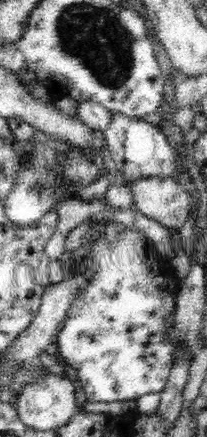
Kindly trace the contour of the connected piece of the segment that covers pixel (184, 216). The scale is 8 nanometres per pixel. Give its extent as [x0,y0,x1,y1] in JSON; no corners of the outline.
[130,177,190,228]

